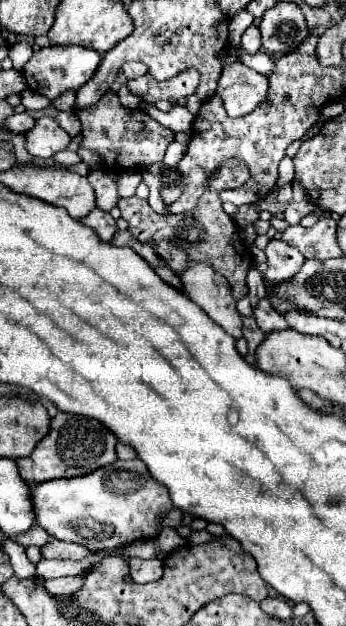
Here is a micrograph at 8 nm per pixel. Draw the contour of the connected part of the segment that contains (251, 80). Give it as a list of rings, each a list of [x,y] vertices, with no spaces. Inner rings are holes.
[[[234,61],[234,63],[226,65],[226,67],[222,69],[222,79],[218,81],[218,95],[222,97],[224,109],[226,109],[226,113],[228,113],[230,117],[242,117],[242,115],[252,113],[260,103],[266,101],[268,89],[270,89],[268,77],[256,73],[254,69],[246,67],[246,65],[240,63],[240,61]]]

